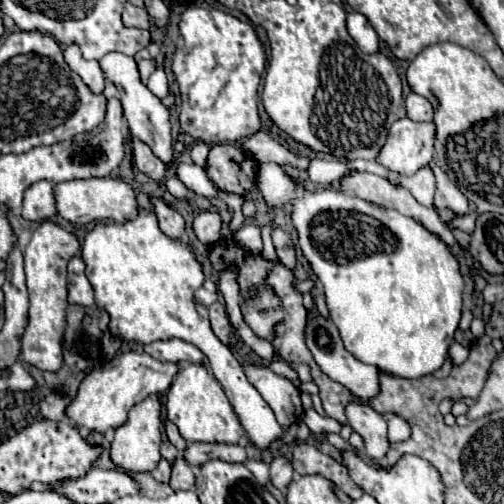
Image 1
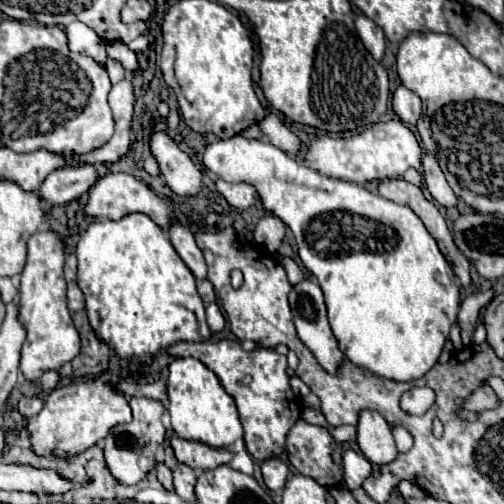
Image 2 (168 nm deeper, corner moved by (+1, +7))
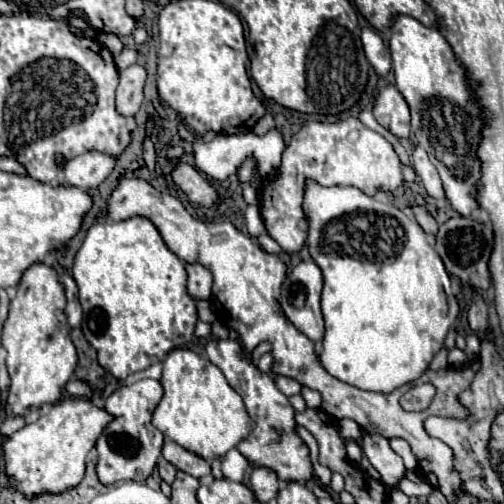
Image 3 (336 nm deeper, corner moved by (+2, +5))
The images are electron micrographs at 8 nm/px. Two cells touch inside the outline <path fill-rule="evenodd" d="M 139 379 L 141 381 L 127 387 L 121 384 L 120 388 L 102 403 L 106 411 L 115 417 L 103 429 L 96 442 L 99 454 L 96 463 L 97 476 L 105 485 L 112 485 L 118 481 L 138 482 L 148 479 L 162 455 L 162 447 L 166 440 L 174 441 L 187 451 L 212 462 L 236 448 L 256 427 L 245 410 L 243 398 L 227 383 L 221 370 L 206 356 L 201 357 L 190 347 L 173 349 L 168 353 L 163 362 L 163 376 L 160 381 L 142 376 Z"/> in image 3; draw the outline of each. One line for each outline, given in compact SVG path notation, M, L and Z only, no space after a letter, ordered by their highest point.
M190 347L173 349L168 353L163 362L163 376L160 383L164 394L153 412L153 425L163 433L165 440L174 441L187 451L196 453L209 462L218 457L224 457L256 427L255 422L252 422L251 417L245 410L243 398L227 383L221 370L213 365L206 356L201 357Z
M139 377L141 381L133 385L121 384L120 388L103 401L103 406L113 415L111 423L103 429L96 442L99 454L96 463L99 481L112 485L118 481L145 481L154 472L157 460L162 455L162 447L166 441L163 433L153 425L153 412L164 391L159 380Z

